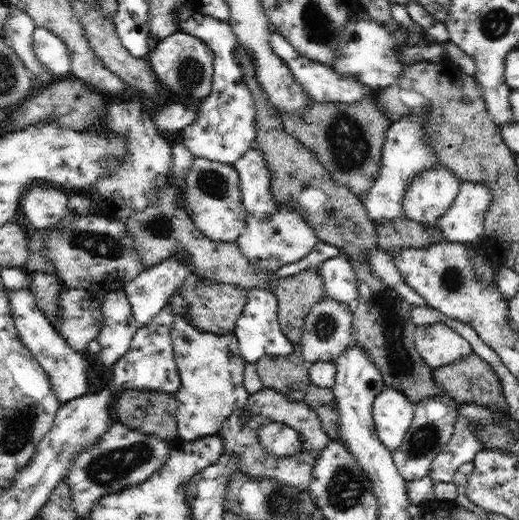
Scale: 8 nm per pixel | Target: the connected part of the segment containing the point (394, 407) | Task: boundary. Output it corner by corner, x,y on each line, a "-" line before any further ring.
391,387
375,397
372,405
375,432
390,451
401,447
414,419
414,403
401,390

